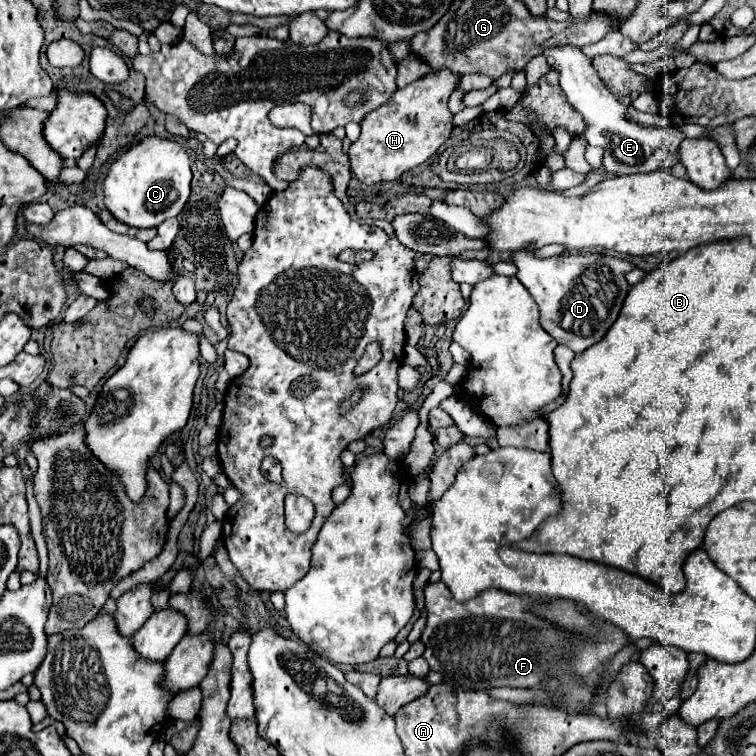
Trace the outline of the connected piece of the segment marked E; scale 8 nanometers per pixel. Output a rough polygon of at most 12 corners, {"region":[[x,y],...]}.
{"region":[[579,48],[545,52],[615,176],[671,170],[685,138],[641,126]]}

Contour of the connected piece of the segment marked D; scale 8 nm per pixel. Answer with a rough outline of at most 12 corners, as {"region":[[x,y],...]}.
{"region":[[511,254],[557,344],[617,320],[635,266],[609,254]]}

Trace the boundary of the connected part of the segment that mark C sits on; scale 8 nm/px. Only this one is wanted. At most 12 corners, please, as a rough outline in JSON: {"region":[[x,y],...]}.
{"region":[[147,136],[109,166],[105,206],[133,228],[177,216],[189,154]]}

